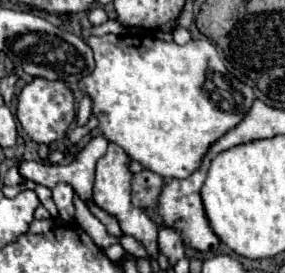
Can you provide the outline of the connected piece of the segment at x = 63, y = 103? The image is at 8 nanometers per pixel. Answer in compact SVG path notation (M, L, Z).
M34 77L28 85L24 85L18 95L16 117L34 143L50 145L54 141L60 141L66 135L70 123L76 119L74 95L64 81L48 81L44 77Z

